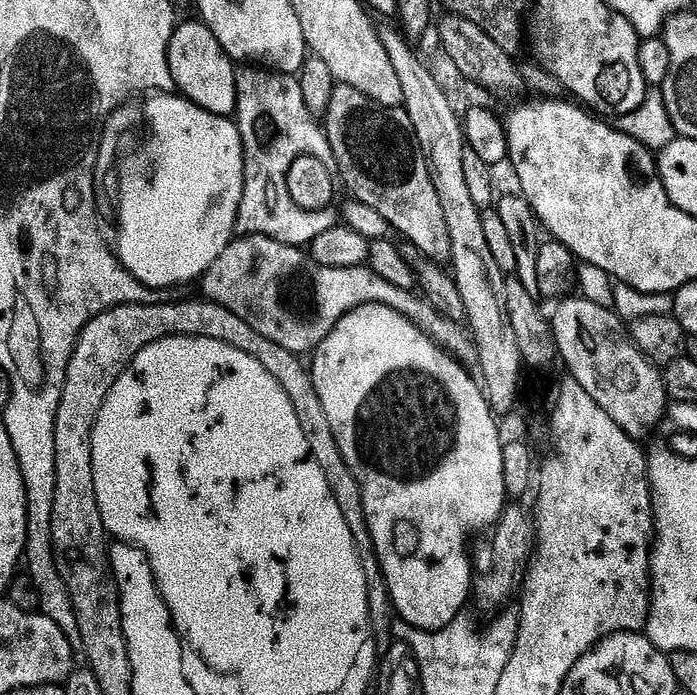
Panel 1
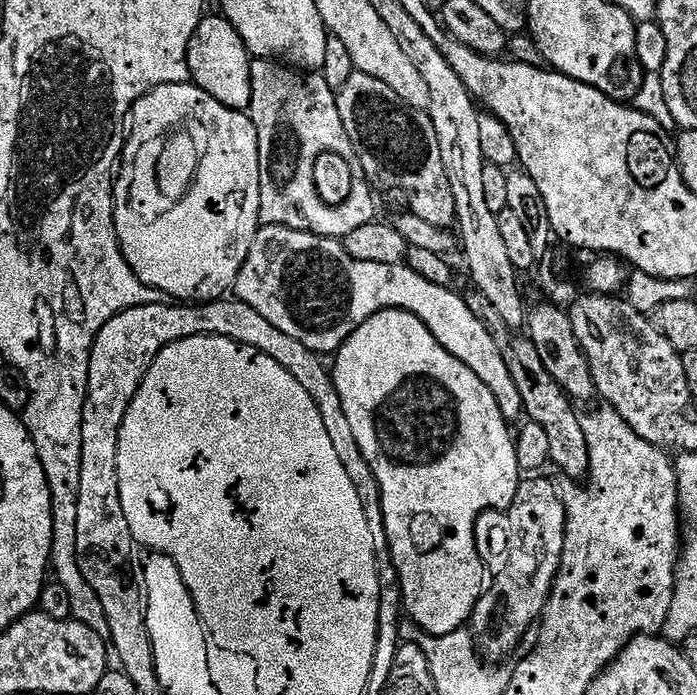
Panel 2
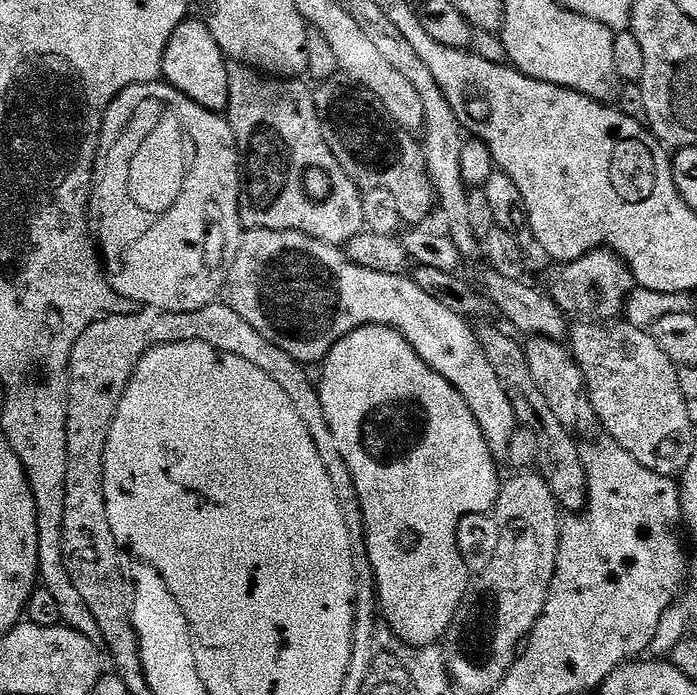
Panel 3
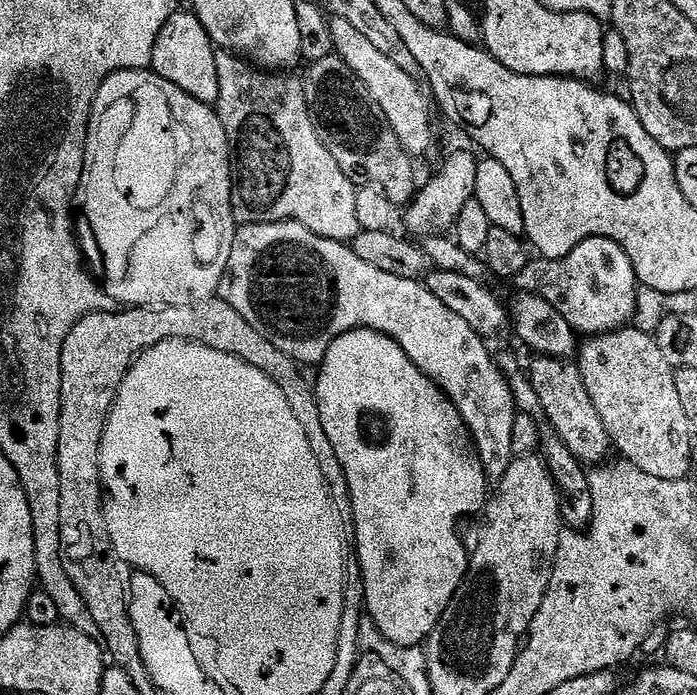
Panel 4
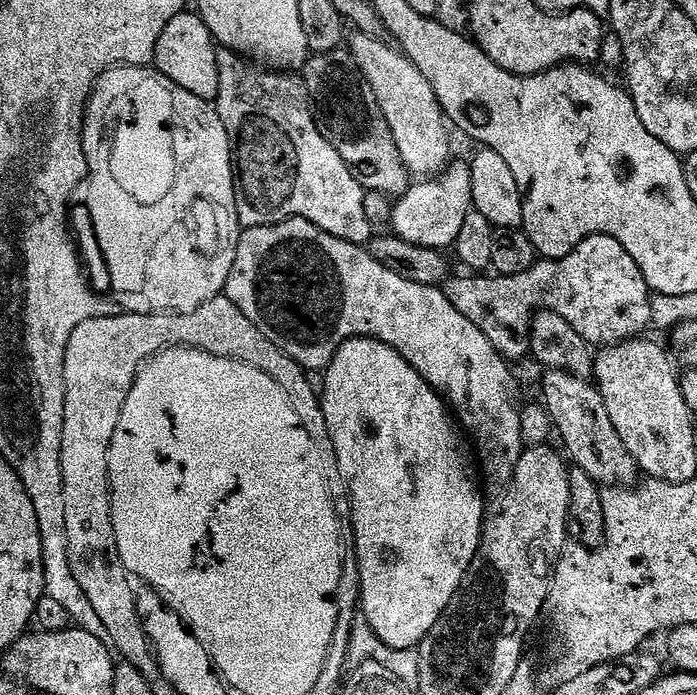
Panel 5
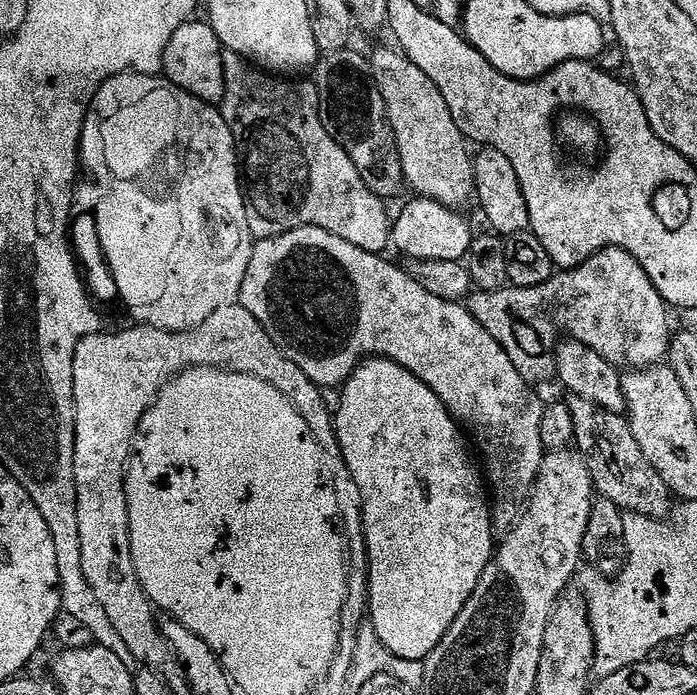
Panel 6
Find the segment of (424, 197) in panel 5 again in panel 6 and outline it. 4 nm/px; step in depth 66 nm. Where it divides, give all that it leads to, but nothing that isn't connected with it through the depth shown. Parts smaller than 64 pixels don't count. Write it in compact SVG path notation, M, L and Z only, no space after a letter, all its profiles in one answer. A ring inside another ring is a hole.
M412 198L412 201L401 210L400 217L397 220L395 217L394 223L391 225L391 247L393 249L396 247L408 260L429 260L430 262L463 261L467 252L471 250L474 234L472 234L471 226L460 215L459 211L442 206L433 200Z

